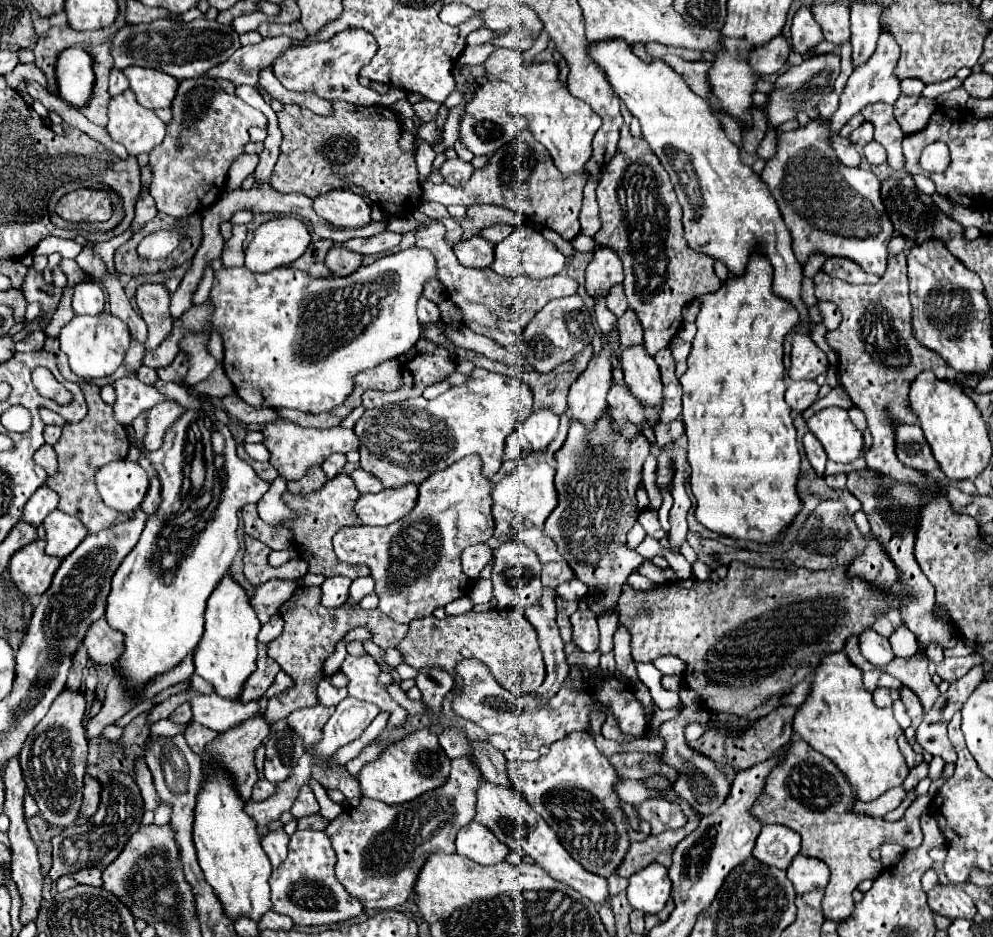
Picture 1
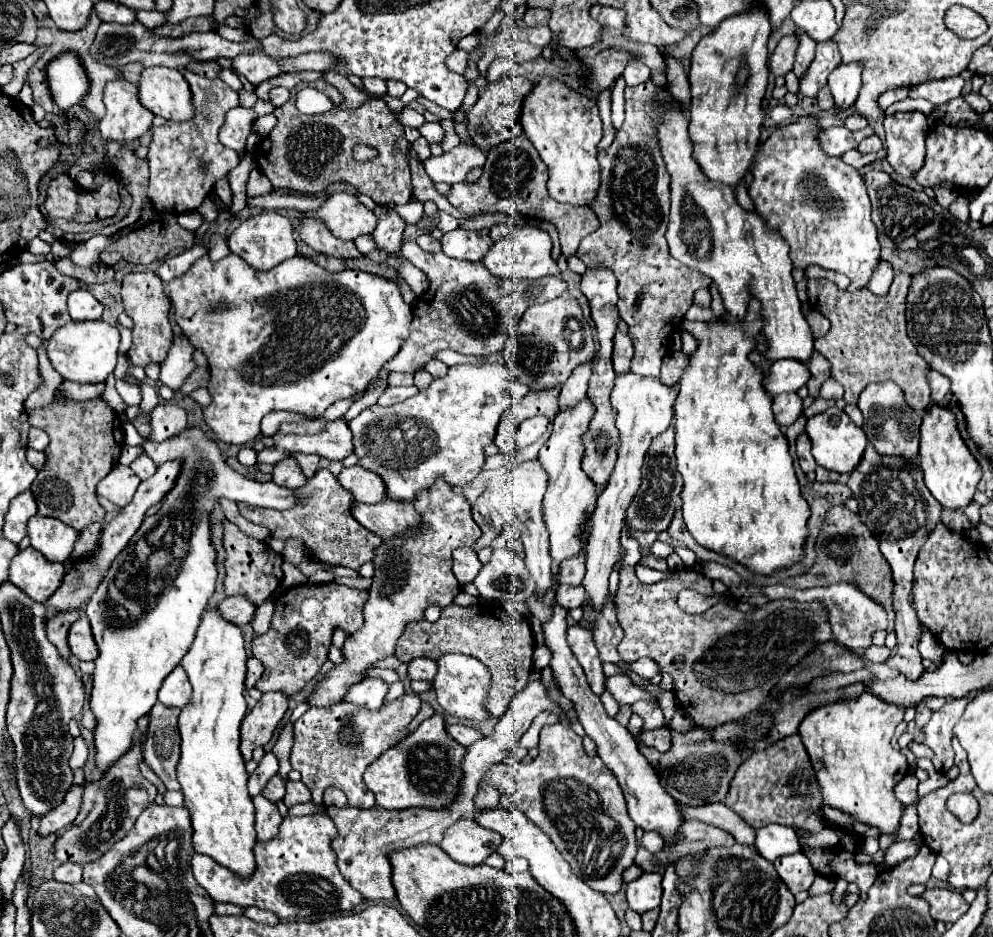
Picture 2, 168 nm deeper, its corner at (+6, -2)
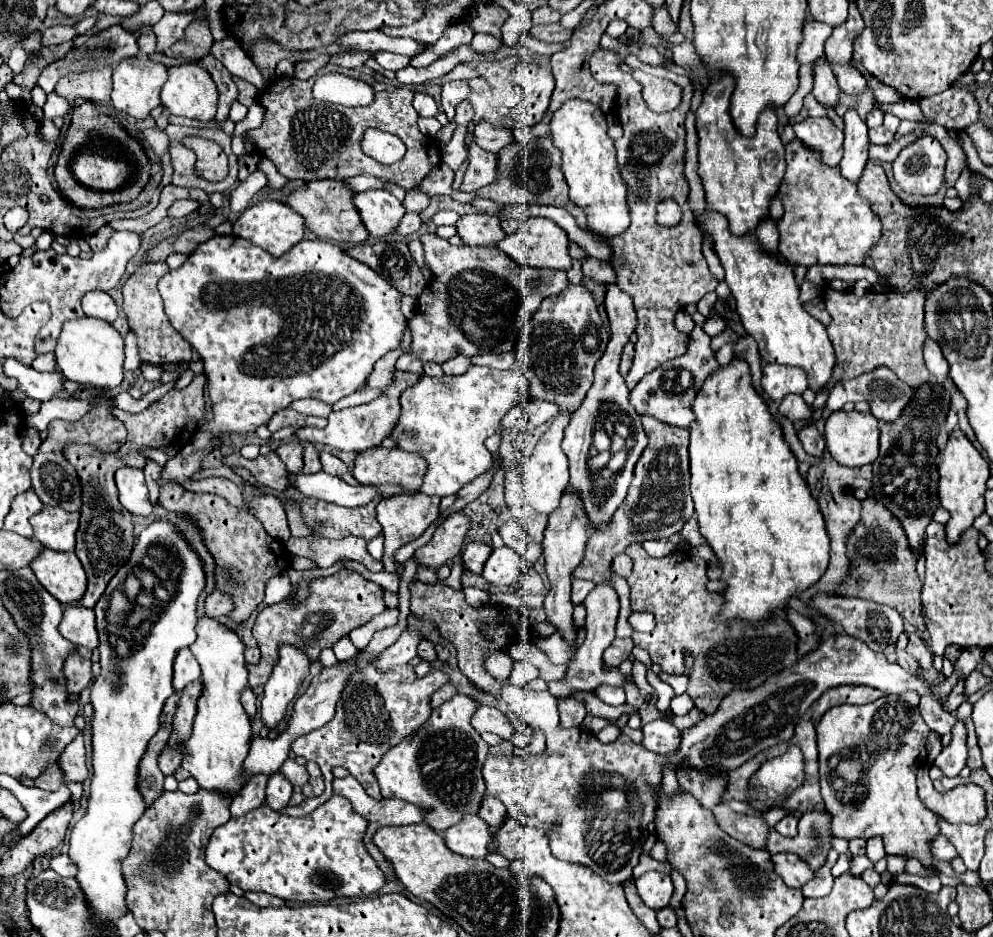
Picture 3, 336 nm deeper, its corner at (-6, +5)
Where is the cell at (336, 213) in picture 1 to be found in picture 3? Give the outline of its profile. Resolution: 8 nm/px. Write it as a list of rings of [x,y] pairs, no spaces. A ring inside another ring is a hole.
[[[364,191],[354,197],[354,205],[372,237],[384,237],[396,231],[404,217],[404,205],[388,191]]]

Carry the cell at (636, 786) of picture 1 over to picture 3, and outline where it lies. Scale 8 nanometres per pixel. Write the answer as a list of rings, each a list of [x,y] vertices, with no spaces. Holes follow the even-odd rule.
[[[812,811],[804,813],[798,821],[798,833],[796,837],[784,837],[776,833],[774,829],[770,831],[768,837],[768,851],[770,853],[796,853],[798,857],[804,857],[812,869],[820,869],[826,863],[826,857],[832,849],[832,827],[830,827],[830,815],[828,811]]]

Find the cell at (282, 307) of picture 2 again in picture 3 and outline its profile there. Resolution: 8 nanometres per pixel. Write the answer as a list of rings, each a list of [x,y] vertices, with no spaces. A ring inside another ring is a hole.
[[[214,235],[212,239],[208,239],[206,243],[200,243],[196,247],[194,253],[188,255],[186,263],[180,265],[178,269],[170,269],[168,275],[164,275],[158,281],[158,291],[164,299],[164,307],[166,307],[166,315],[172,323],[174,329],[178,329],[178,333],[200,353],[202,363],[204,363],[204,373],[208,379],[208,393],[210,393],[210,401],[212,401],[212,411],[214,411],[214,419],[210,425],[204,425],[198,433],[194,433],[192,443],[186,445],[172,461],[168,461],[168,465],[162,471],[162,479],[160,483],[172,481],[172,483],[184,483],[186,479],[190,479],[192,473],[196,473],[206,455],[210,455],[208,445],[212,437],[220,437],[222,433],[250,433],[256,431],[258,425],[268,423],[270,417],[288,407],[292,401],[296,399],[320,399],[328,405],[334,405],[338,399],[354,393],[356,389],[360,389],[364,385],[364,379],[372,373],[374,363],[388,351],[396,349],[402,341],[404,335],[404,327],[406,327],[406,317],[400,311],[400,293],[386,283],[376,271],[372,271],[368,265],[352,259],[346,255],[346,251],[330,241],[322,241],[322,239],[314,239],[314,241],[300,241],[296,247],[292,247],[288,253],[284,253],[282,257],[272,257],[270,253],[266,253],[264,249],[260,249],[258,245],[252,245],[252,241],[236,237],[236,235]]]

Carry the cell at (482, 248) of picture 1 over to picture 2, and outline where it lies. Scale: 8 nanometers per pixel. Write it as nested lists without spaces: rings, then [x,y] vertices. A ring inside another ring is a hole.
[[[456,228],[452,232],[446,232],[442,238],[442,252],[456,260],[482,262],[490,246],[492,246],[492,240],[488,236],[488,230],[470,232],[470,230]]]

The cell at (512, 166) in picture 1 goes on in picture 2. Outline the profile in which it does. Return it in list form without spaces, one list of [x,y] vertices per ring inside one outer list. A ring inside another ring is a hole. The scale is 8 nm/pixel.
[[[524,134],[502,142],[494,146],[488,152],[484,172],[478,182],[472,184],[454,184],[450,192],[446,194],[448,202],[466,214],[480,214],[480,212],[506,212],[514,218],[536,218],[552,222],[558,230],[562,254],[574,256],[576,248],[580,246],[580,240],[594,232],[598,228],[598,218],[588,206],[574,206],[574,204],[560,204],[548,196],[548,170],[542,158],[538,156],[538,150]]]

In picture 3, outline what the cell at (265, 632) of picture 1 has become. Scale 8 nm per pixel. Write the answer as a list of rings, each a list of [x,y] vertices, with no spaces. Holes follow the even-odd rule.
[[[278,573],[276,577],[270,577],[268,579],[268,585],[264,589],[264,603],[266,605],[274,605],[274,603],[280,603],[286,595],[290,593],[290,579],[288,579],[288,573]]]

